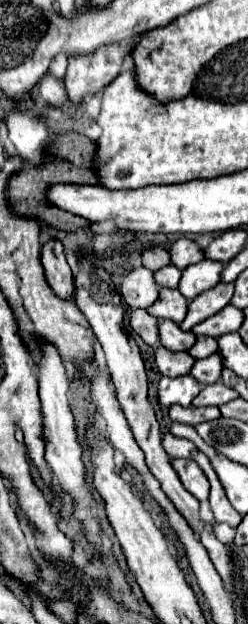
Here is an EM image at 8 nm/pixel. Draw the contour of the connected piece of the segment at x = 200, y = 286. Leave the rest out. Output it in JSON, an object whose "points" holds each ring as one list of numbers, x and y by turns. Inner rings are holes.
{"points":[[204,259,196,265,190,265,182,271,182,285,178,287,182,291,182,295,192,301,196,295,200,295,206,289,216,287,222,281,222,271,224,271,224,263,222,261,210,261]]}

